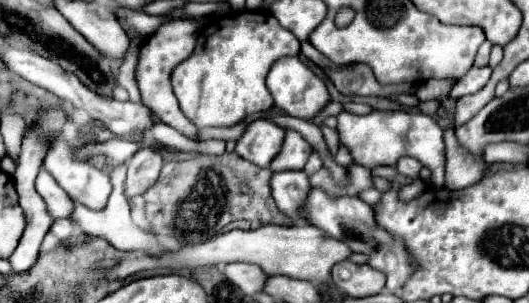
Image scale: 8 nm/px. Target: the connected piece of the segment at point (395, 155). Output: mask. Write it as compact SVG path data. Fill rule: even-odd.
M373 110L371 114L357 116L351 112L341 112L337 116L339 124L339 142L343 142L357 164L365 168L373 168L379 164L393 166L401 156L413 156L423 166L431 170L429 185L432 188L443 188L445 184L445 142L443 142L443 130L439 122L427 114L421 112L381 112Z

